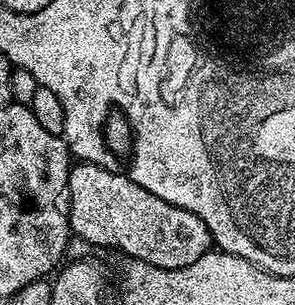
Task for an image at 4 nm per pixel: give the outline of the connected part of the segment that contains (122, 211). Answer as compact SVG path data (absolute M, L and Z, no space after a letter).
M80 161L69 170L68 225L75 238L77 235L96 247L117 247L128 259L137 259L162 269L182 269L186 265L194 265L198 257L213 250L212 234L210 229L206 229L206 221L202 221L202 217L194 217L194 213L178 209L170 205L170 201L162 201L162 197L154 197L154 193L142 189L142 185L134 185L127 174L115 175L110 168L108 165Z

